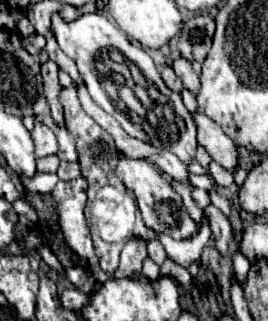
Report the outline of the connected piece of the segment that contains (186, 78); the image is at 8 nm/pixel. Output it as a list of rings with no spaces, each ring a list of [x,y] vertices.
[[[178,58],[172,62],[172,68],[174,68],[176,76],[184,82],[184,88],[188,88],[192,94],[196,94],[200,88],[200,80],[198,80],[198,74],[192,70],[192,64],[186,58]]]

